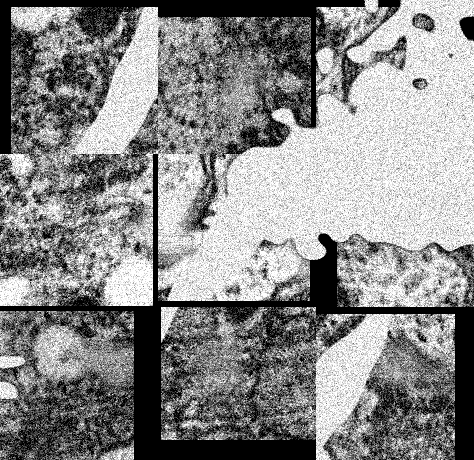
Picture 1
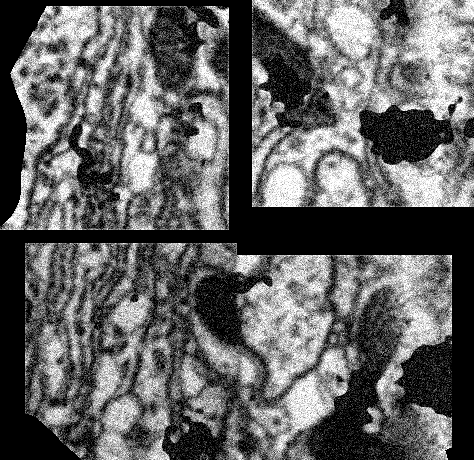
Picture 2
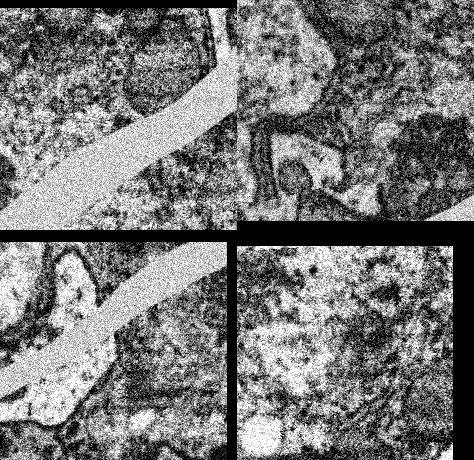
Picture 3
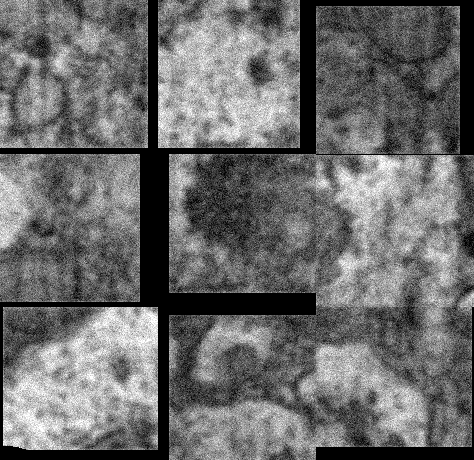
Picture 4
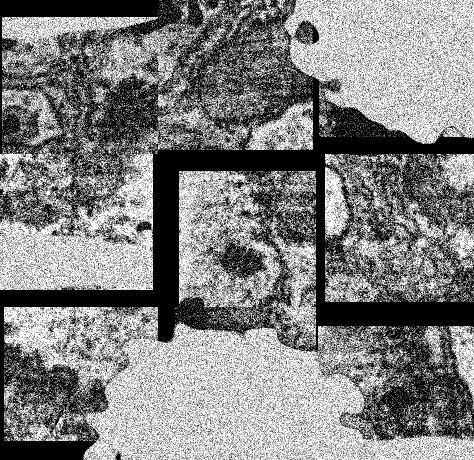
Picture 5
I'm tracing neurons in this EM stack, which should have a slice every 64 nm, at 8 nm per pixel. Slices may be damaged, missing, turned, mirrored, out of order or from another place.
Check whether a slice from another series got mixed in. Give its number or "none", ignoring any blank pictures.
2

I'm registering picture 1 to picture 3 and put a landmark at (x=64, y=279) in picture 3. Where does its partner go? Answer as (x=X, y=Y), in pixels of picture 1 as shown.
(x=217, y=162)

